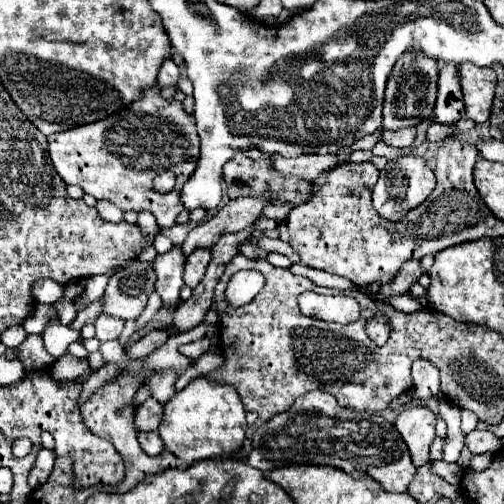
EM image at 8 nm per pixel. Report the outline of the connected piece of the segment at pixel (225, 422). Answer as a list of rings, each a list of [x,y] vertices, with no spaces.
[[[196,377],[164,405],[164,417],[158,431],[164,447],[170,449],[184,465],[192,465],[200,459],[230,455],[240,449],[246,435],[246,411],[232,385]]]

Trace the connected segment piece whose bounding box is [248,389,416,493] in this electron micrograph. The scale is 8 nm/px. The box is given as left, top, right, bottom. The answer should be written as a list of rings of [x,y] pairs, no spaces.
[[[324,389],[298,397],[288,411],[272,417],[270,421],[256,421],[252,431],[252,451],[254,455],[248,459],[248,463],[260,471],[296,463],[332,465],[354,477],[366,473],[388,493],[404,493],[416,473],[406,443],[396,433],[392,423],[378,413],[340,407],[338,401]]]

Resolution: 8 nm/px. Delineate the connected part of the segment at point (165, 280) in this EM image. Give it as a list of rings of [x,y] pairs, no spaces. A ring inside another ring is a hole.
[[[174,245],[168,253],[158,255],[154,259],[156,291],[160,293],[164,305],[172,305],[180,299],[180,287],[184,285],[182,281],[184,265],[186,265],[186,255],[178,245]]]

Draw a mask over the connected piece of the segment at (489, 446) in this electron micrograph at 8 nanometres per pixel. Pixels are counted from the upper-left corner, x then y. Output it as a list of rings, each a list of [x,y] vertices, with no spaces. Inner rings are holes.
[[[472,431],[466,435],[466,447],[474,453],[498,453],[502,449],[502,443],[496,435],[492,435],[490,431]]]

